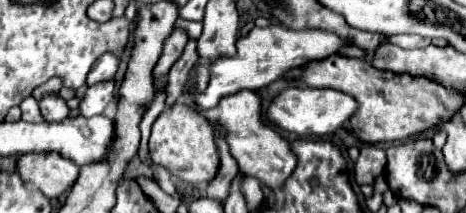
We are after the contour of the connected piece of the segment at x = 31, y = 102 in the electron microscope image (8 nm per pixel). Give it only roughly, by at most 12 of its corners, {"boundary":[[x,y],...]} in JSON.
{"boundary":[[27,97],[19,107],[23,121],[41,123],[39,105]]}

